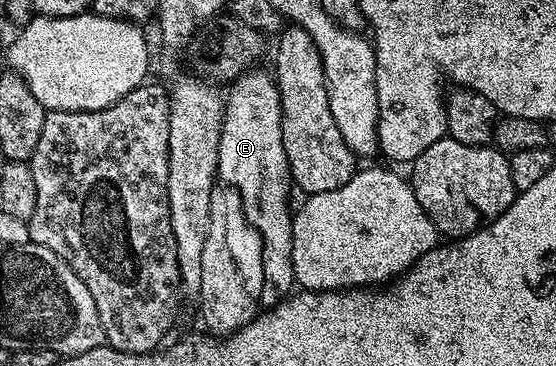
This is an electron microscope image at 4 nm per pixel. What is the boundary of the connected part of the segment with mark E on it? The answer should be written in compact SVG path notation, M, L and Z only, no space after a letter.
M250 68L244 74L238 75L233 79L228 87L227 93L224 95L223 101L225 104L225 115L221 118L221 135L219 136L219 156L217 157L217 178L224 185L229 186L235 192L239 192L241 203L243 204L243 212L247 216L250 224L256 228L261 243L263 244L263 290L261 292L261 306L268 308L277 305L282 298L289 297L294 289L295 283L293 280L293 261L291 260L291 248L293 247L293 216L294 211L289 210L289 190L291 191L291 179L289 176L289 161L287 160L287 152L283 148L283 120L281 119L281 97L279 96L279 88L277 87L276 77L272 73L264 74L261 68Z

